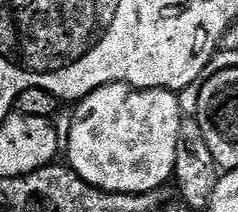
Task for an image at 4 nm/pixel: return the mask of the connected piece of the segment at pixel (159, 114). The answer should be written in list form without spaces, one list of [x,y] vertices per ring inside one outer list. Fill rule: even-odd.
[[[114,82],[92,90],[89,96],[85,96],[76,105],[79,107],[76,108],[75,119],[71,122],[71,135],[68,138],[66,135],[65,138],[65,154],[67,150],[68,158],[66,161],[71,169],[77,172],[77,176],[81,176],[81,180],[85,180],[102,190],[108,190],[111,194],[140,194],[166,187],[167,181],[170,183],[175,173],[175,161],[179,158],[179,137],[185,117],[185,111],[183,111],[182,104],[179,103],[179,98],[180,95],[174,90],[138,90],[136,86],[130,86],[127,82]]]

